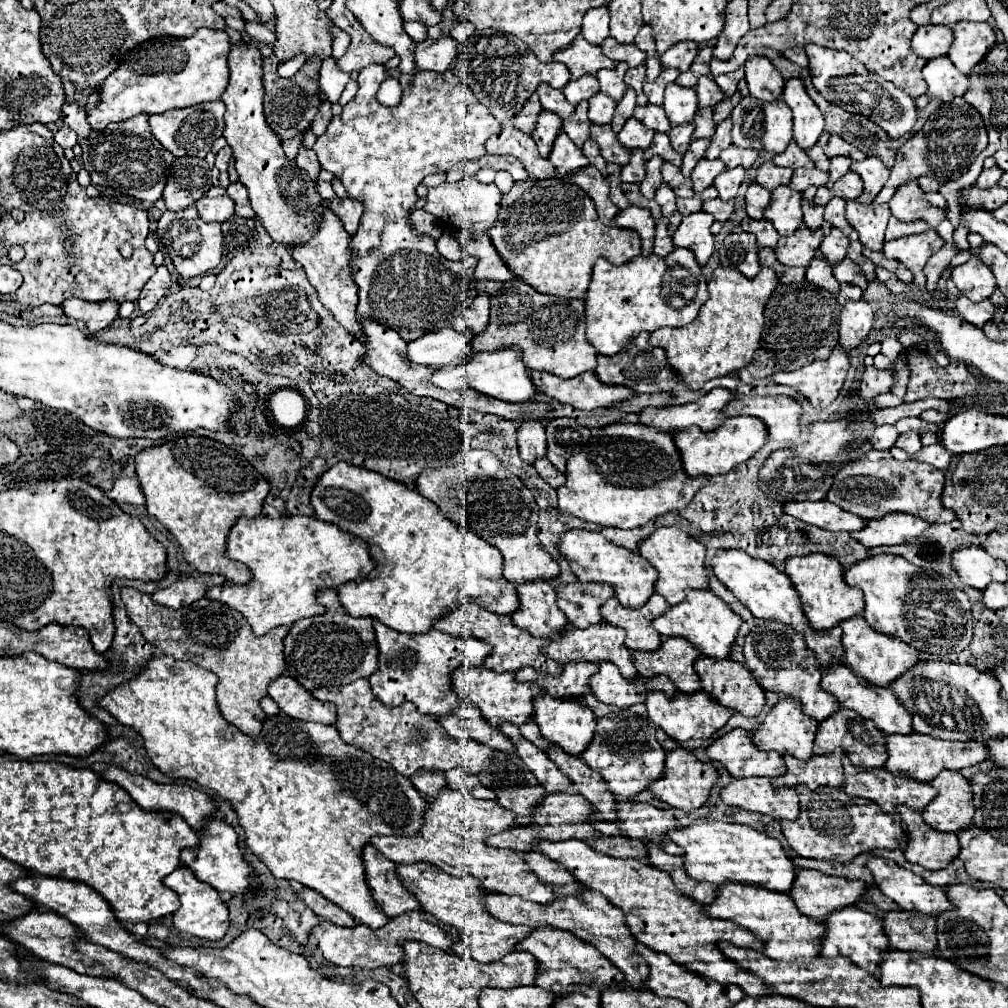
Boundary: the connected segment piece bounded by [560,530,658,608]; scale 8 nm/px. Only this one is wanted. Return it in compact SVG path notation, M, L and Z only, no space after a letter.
M570 530L560 540L560 552L566 556L572 572L582 582L606 582L616 588L616 598L626 608L636 608L648 602L650 594L654 594L654 582L658 578L658 572L646 558L642 558L638 552L626 550L622 546L614 546L598 532L588 530Z

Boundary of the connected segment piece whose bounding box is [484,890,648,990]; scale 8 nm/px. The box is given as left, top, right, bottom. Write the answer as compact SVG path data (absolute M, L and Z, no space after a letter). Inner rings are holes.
M586 890L584 894L578 896L568 896L568 898L558 898L552 904L540 906L536 902L528 902L524 898L516 898L516 896L506 896L506 894L496 894L490 892L484 898L484 906L488 908L488 912L508 924L524 924L530 928L542 928L542 926L552 926L558 930L566 930L579 938L598 946L598 950L616 966L626 974L626 980L630 986L642 990L642 982L646 982L646 974L648 974L648 966L646 960L640 958L634 950L636 946L636 938L632 936L632 932L628 930L626 918L622 914L620 908L616 908L614 904L610 904L608 898L604 898L600 892L594 890Z

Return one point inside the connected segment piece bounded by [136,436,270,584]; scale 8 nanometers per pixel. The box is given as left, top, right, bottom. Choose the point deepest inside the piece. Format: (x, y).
(197, 488)

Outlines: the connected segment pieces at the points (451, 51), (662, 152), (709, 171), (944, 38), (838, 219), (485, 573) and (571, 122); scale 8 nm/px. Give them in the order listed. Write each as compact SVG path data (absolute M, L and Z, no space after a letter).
M440 36L438 40L426 38L416 46L416 68L418 70L432 70L432 72L446 72L456 58L458 42L452 36Z
M658 132L658 134L654 136L652 146L644 152L644 158L646 158L646 160L650 160L652 156L660 156L662 160L666 160L666 162L670 162L670 164L674 164L674 166L680 166L680 164L682 164L682 156L674 152L668 134L662 134L662 132Z
M702 158L700 162L698 162L698 166L694 168L694 172L692 172L692 182L694 182L694 192L702 192L704 188L708 188L708 186L712 186L712 182L714 182L714 178L720 174L720 172L724 172L726 170L726 166L720 162L720 158L716 158L716 160L706 160L706 158Z
M934 24L920 26L912 38L912 50L926 60L934 60L948 54L954 42L952 38L954 32L948 26L934 26Z
M834 198L828 202L826 212L824 212L824 220L830 222L830 226L842 230L846 236L852 232L852 226L846 222L844 218L844 210L846 210L846 202L842 198Z
M340 462L338 466L326 470L320 476L312 490L312 506L316 516L324 522L336 524L344 532L360 536L370 546L370 556L378 564L378 568L364 580L354 580L338 588L340 602L346 612L352 616L370 616L390 626L396 632L406 634L426 634L438 616L446 616L452 608L456 608L462 600L476 600L486 606L486 610L494 614L512 614L520 608L518 594L512 582L508 582L502 574L502 554L496 546L490 546L484 538L456 526L448 518L442 516L438 506L414 488L406 488L400 482L378 476L376 472L350 466Z
M580 102L576 106L576 112L564 120L564 132L568 134L568 138L582 148L582 144L588 140L590 136L590 120L588 120L588 102Z

